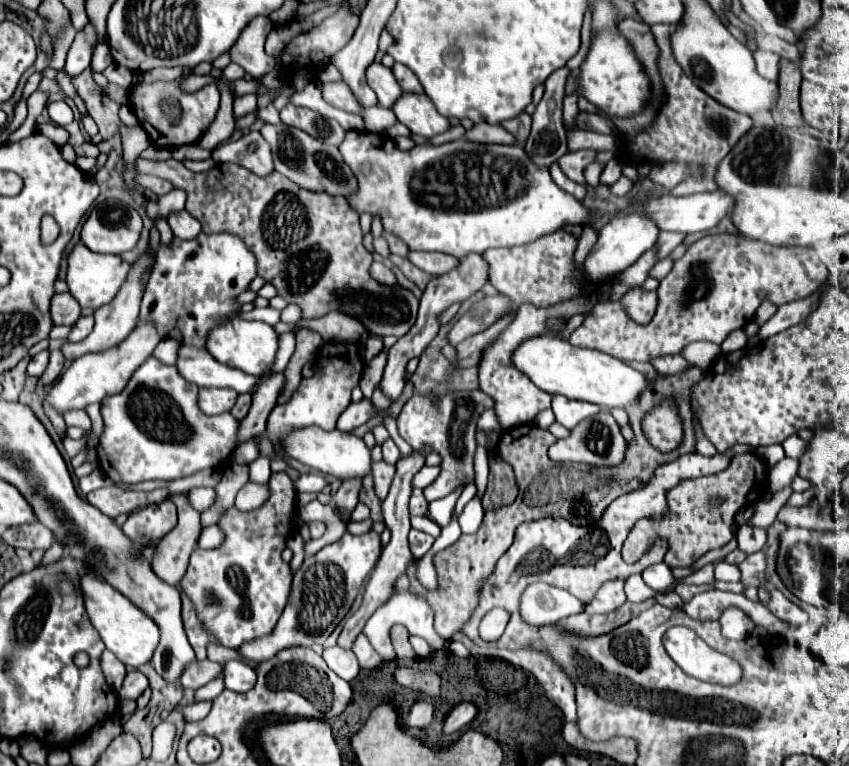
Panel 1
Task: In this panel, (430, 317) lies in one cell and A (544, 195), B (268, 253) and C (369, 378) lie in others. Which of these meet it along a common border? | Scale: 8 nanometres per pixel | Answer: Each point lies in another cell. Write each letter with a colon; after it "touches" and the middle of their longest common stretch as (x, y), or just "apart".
A: touches (470, 253)
B: touches (414, 321)
C: touches (385, 366)

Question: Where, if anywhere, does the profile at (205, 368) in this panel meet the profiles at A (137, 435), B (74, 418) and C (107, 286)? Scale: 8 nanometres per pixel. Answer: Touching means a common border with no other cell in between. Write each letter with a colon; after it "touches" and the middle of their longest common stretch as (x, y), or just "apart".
A: touches (185, 378)
B: apart
C: apart

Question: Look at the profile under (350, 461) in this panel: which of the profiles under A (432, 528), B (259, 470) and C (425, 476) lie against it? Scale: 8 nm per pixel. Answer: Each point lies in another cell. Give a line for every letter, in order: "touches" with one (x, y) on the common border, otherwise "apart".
A: apart
B: apart
C: apart

